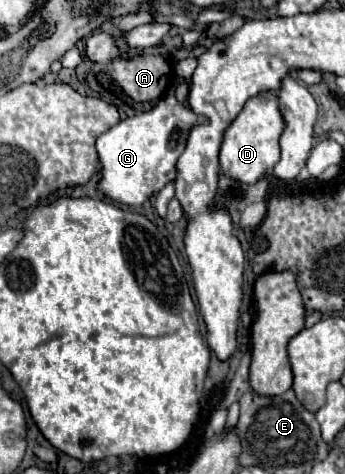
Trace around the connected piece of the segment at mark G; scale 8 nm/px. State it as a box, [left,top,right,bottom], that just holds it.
[97,92,207,206]

